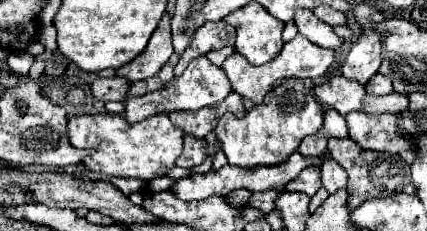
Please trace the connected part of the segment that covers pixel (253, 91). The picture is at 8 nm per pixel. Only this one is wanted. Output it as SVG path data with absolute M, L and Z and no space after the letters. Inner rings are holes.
M295 36L293 40L285 42L283 50L279 52L279 56L273 60L273 62L267 62L263 66L251 66L241 54L231 54L225 64L223 64L223 70L233 86L233 90L237 94L241 94L243 98L249 98L253 104L261 104L263 102L263 96L273 88L277 86L281 80L285 78L299 78L299 80L305 80L305 78L319 78L327 72L327 68L333 64L333 58L335 58L335 52L333 50L327 50L327 48L321 48L321 46L315 46L313 42L309 42L307 38L303 36Z

